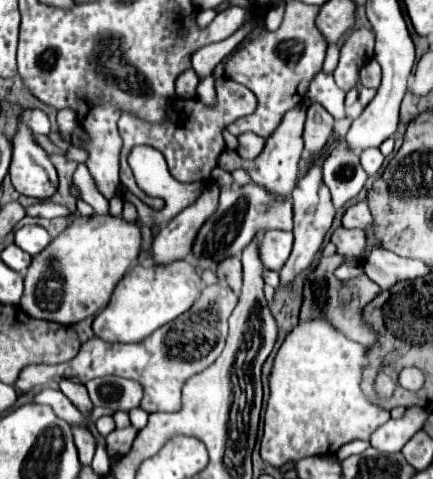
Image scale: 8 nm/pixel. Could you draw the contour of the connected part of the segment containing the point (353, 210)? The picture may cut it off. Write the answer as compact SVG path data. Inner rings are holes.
M358 201L354 205L350 205L342 217L342 227L346 229L368 229L368 225L372 225L372 215L368 211L366 201Z

